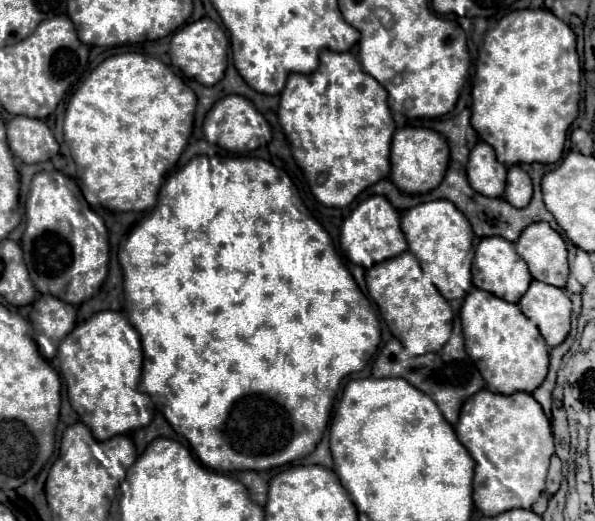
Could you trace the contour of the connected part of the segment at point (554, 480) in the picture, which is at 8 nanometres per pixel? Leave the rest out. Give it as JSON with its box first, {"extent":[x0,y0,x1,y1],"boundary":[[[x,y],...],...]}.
{"extent":[547,456,561,494],"boundary":[[[551,456],[551,466],[547,474],[547,494],[555,494],[561,484],[561,460],[557,456]]]}

